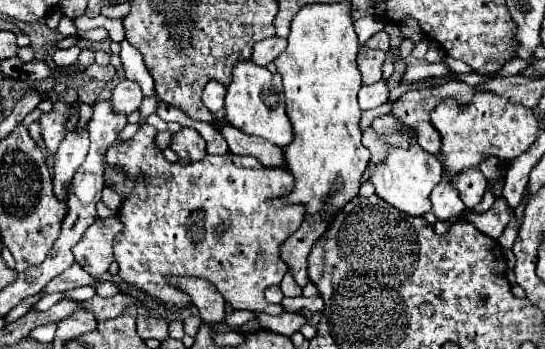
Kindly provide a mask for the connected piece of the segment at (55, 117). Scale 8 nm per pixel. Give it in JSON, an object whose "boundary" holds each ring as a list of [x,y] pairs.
{"boundary":[[[55,101],[53,103],[53,111],[51,113],[43,113],[39,117],[39,125],[41,125],[41,137],[49,149],[51,155],[57,153],[59,143],[65,139],[65,125],[69,121],[69,103],[65,101]]]}

